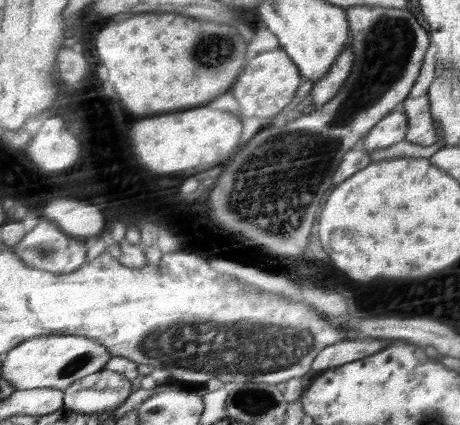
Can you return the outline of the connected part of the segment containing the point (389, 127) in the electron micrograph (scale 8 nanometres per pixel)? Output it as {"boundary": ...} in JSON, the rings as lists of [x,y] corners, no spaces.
{"boundary":[[[400,104],[363,138],[363,149],[367,153],[376,151],[376,148],[392,149],[392,144],[405,140],[407,126],[407,114],[404,111],[404,105]]]}

